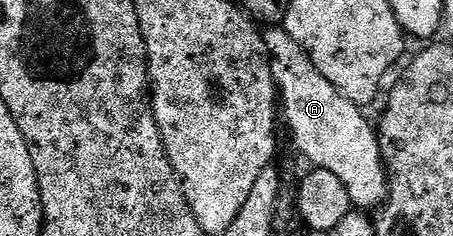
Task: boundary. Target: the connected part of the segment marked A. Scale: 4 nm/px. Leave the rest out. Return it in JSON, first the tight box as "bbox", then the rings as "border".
{"bbox":[263,28,388,212],"border":[[[268,28],[263,31],[264,43],[268,49],[268,55],[272,57],[272,75],[276,81],[278,91],[278,106],[282,111],[282,118],[288,121],[288,130],[300,149],[304,158],[312,161],[311,165],[318,170],[329,170],[346,184],[346,190],[350,196],[353,207],[360,212],[372,212],[384,205],[388,197],[388,176],[384,164],[384,157],[380,154],[380,140],[377,131],[368,123],[365,111],[352,102],[339,88],[330,84],[322,72],[312,62],[308,55],[282,28]]]}

